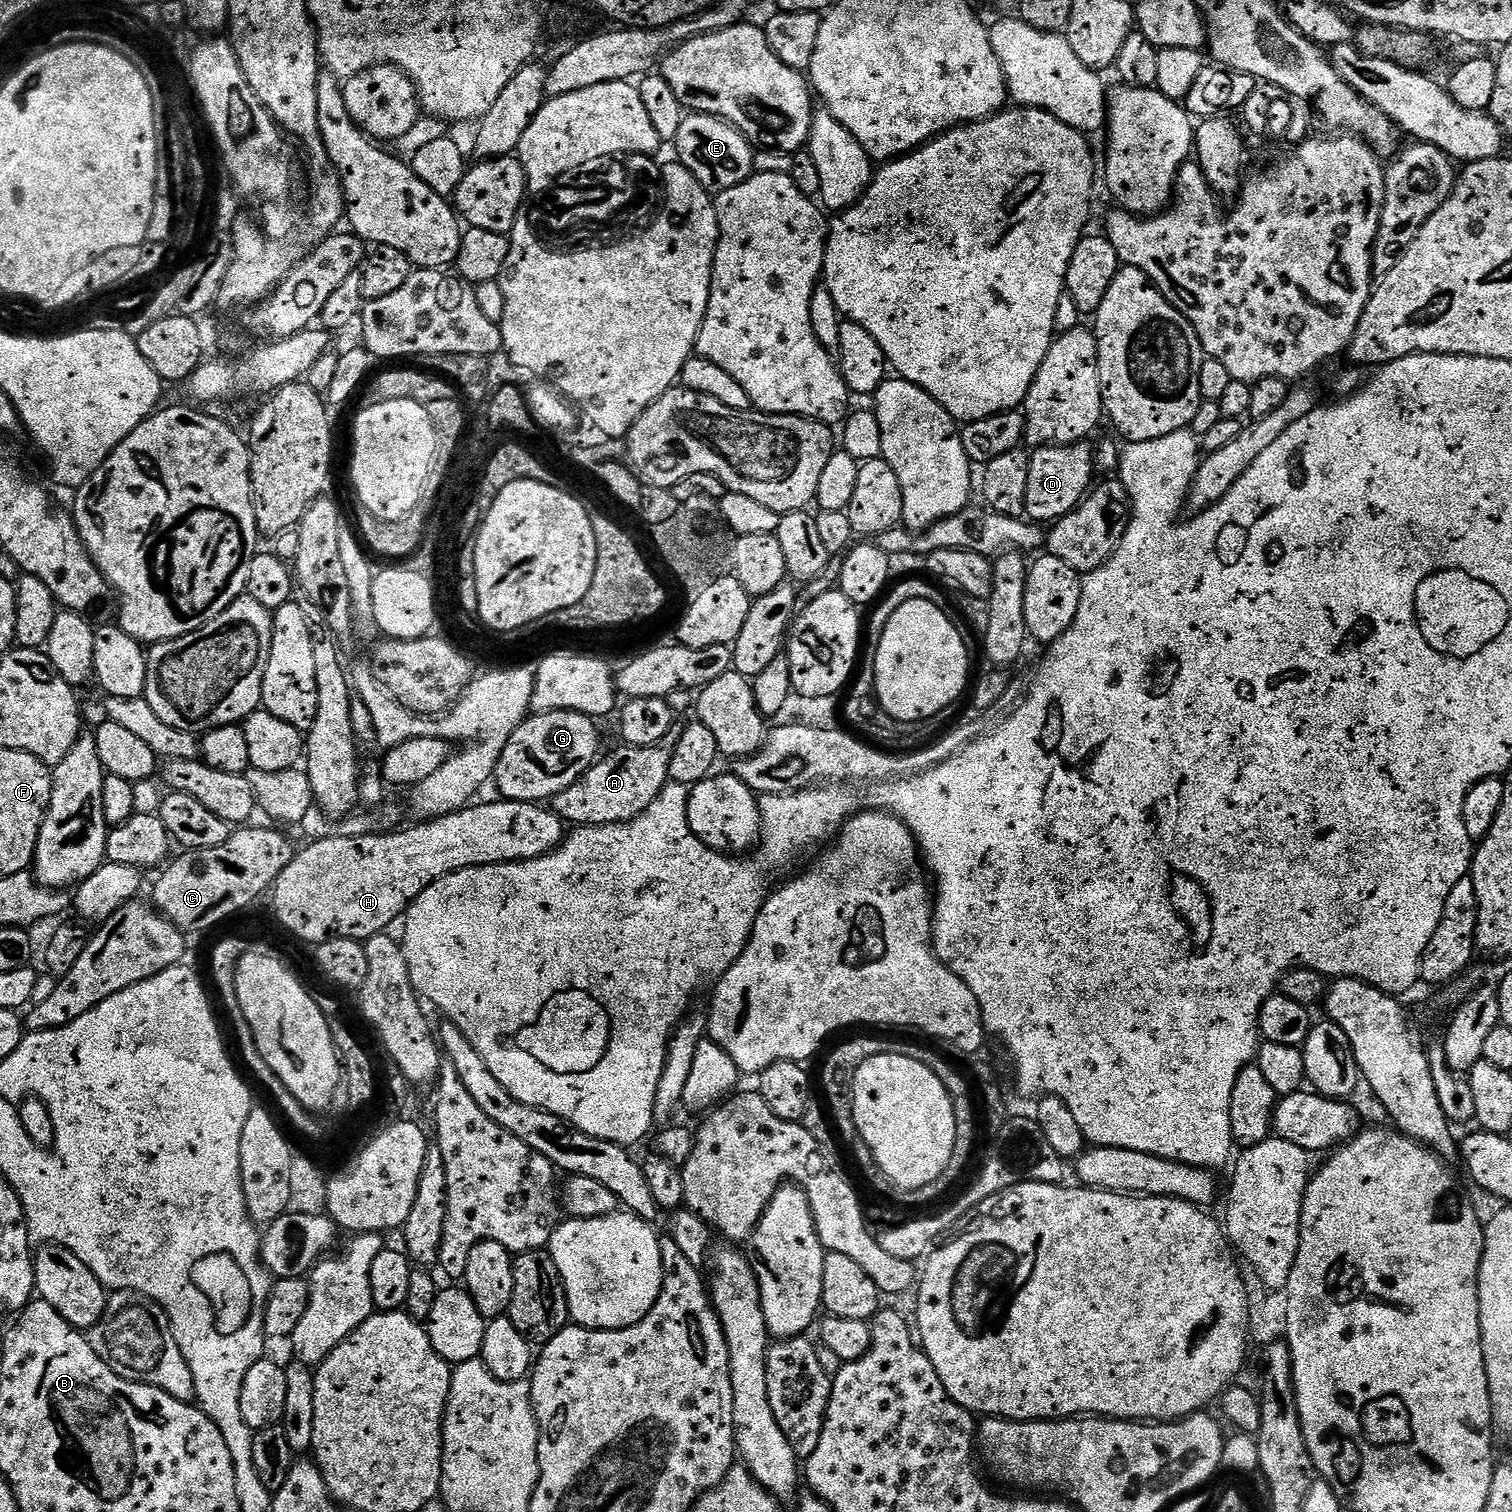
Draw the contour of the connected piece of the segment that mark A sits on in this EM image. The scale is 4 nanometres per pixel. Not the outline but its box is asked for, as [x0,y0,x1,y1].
[550,743,672,826]

